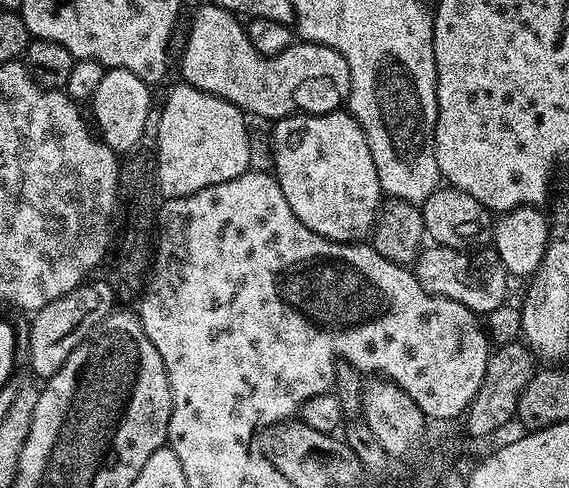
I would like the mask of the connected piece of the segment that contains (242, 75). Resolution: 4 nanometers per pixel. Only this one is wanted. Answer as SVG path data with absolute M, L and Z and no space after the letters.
M211 2L205 3L205 8L200 8L196 12L196 17L192 20L192 29L188 32L188 41L184 44L184 57L180 60L180 72L183 83L194 86L198 90L202 90L206 94L214 94L218 98L222 98L226 102L230 102L234 106L238 106L241 112L251 114L253 112L256 116L265 116L268 122L275 122L283 118L283 116L293 115L297 111L296 108L300 104L300 91L310 84L326 84L330 86L330 90L334 96L335 105L343 105L348 98L348 91L350 90L350 66L346 62L346 58L342 58L342 54L338 54L338 50L334 50L325 44L309 44L307 42L293 42L289 48L282 50L282 54L274 54L273 56L263 56L258 54L258 50L254 50L254 46L250 46L250 38L248 37L245 25L238 19L237 13L227 12L218 6L214 6Z

